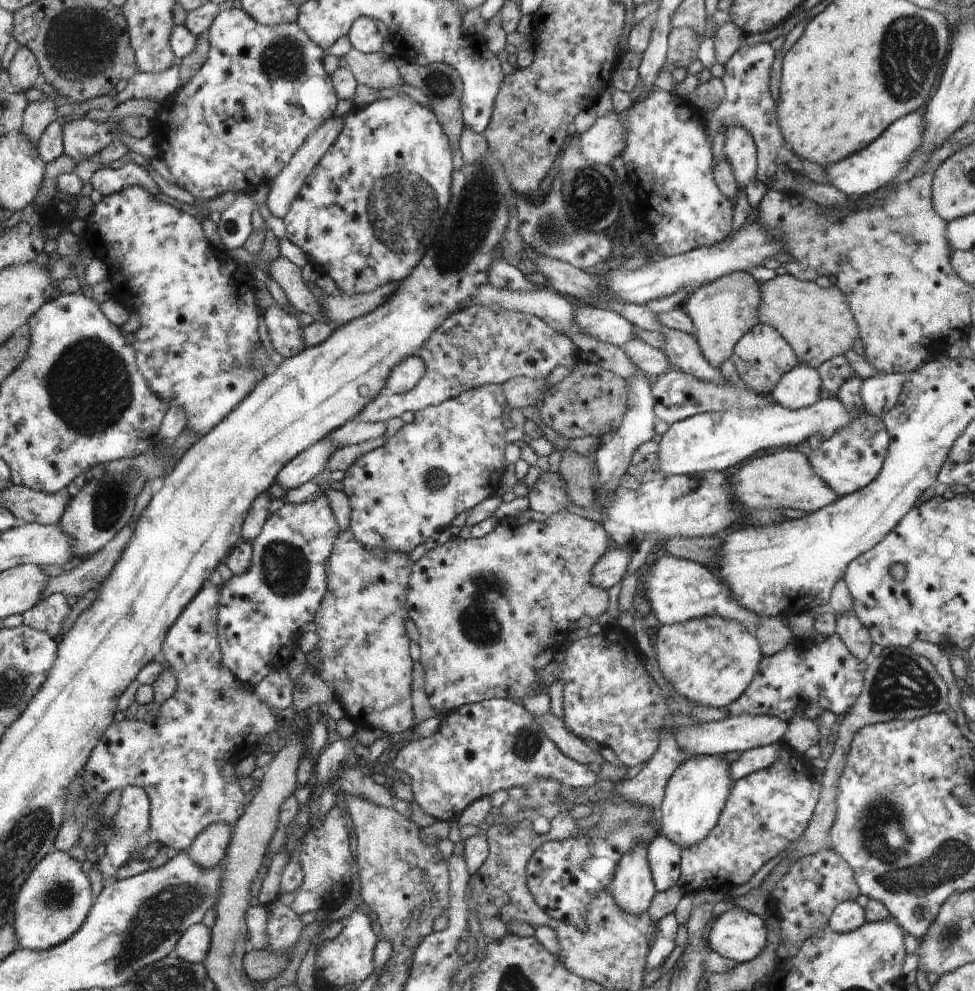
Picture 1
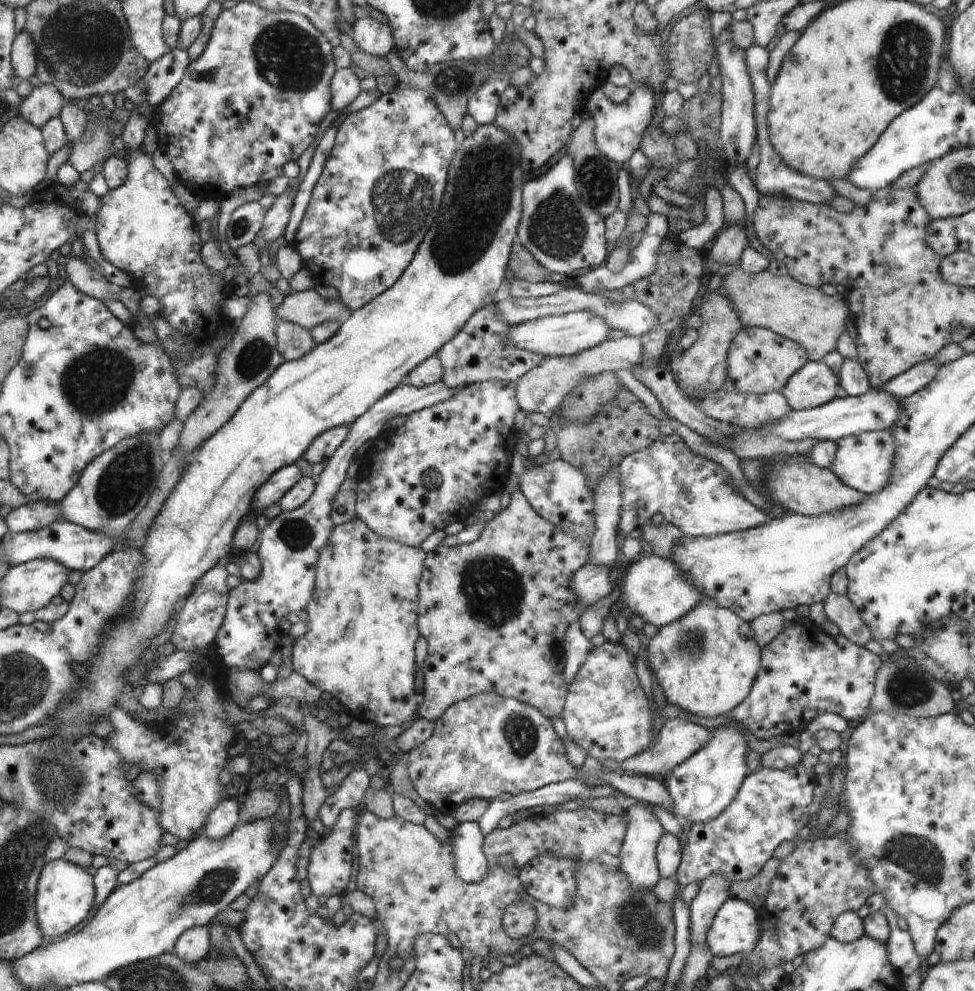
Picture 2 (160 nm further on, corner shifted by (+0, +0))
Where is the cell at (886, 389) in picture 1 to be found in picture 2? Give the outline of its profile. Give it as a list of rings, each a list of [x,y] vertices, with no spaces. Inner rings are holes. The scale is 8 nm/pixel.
[[[934,359],[921,362],[905,373],[895,376],[882,386],[882,389],[901,400],[922,390],[930,381],[933,381],[941,366]]]

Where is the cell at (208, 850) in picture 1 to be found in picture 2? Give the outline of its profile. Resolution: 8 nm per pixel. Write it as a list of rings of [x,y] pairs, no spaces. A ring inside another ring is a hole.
[[[227,796],[209,814],[204,828],[204,835],[214,840],[224,838],[233,832],[236,824],[238,824],[237,796]]]

